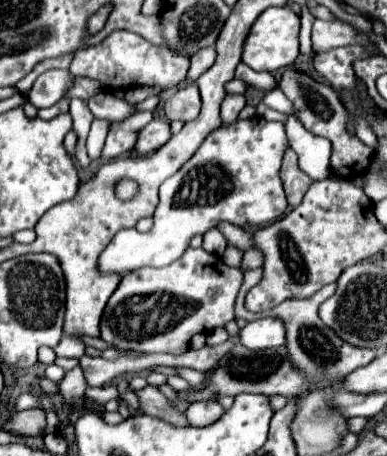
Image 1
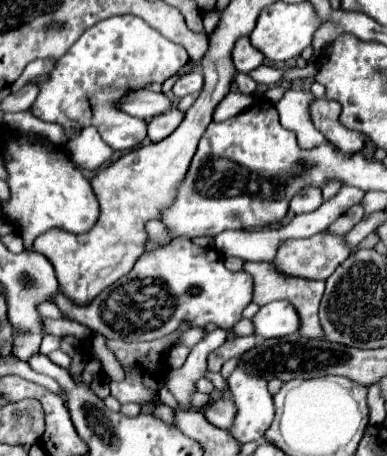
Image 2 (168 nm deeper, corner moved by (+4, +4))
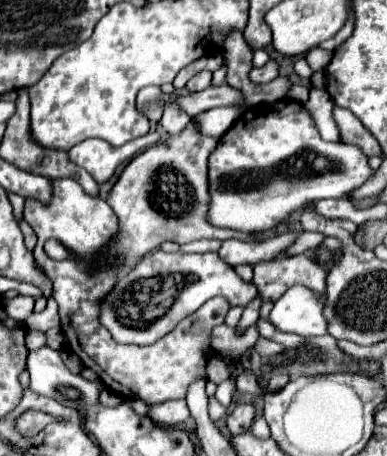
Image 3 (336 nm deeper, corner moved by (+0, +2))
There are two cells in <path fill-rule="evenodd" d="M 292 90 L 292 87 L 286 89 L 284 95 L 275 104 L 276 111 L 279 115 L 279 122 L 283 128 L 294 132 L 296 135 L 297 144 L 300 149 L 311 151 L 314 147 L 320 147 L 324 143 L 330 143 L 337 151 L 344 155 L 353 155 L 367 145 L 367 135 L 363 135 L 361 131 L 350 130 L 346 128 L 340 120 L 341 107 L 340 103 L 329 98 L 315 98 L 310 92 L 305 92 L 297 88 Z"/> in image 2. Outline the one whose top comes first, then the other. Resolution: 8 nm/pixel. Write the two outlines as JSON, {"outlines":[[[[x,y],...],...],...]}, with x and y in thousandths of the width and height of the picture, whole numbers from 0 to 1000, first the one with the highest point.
{"outlines":[[[[755,191],[739,195],[734,208],[711,228],[721,252],[721,268],[731,281],[760,289],[767,316],[775,327],[804,331],[811,322],[827,322],[845,314],[845,305],[819,285],[801,265],[798,230],[814,211],[801,202],[788,202]]],[[[814,215],[798,230],[801,265],[835,294],[845,314],[871,325],[889,340],[912,340],[948,318],[948,296],[933,287],[894,281],[879,263],[879,226],[850,215]]]]}

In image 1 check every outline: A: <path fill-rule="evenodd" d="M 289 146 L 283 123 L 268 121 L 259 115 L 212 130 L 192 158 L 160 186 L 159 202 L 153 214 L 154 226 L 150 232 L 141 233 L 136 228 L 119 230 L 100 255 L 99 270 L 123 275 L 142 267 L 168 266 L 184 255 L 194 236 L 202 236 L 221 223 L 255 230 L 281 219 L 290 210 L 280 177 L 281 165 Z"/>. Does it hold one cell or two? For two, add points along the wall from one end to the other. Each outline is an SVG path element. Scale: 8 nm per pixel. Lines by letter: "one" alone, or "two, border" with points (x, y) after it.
A: one

